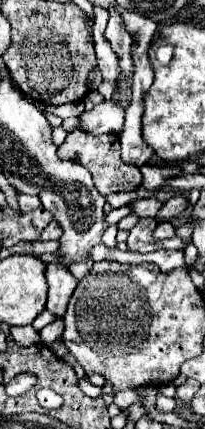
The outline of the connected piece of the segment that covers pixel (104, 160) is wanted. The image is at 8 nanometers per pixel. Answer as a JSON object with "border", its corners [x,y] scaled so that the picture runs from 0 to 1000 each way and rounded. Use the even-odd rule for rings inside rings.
{"border":[[[356,303],[346,312],[327,312],[317,331],[288,340],[288,368],[337,373],[356,364],[385,364],[395,382],[444,401],[454,424],[473,434],[473,443],[502,457],[532,457],[551,448],[639,448],[668,443],[698,424],[698,410],[678,401],[678,392],[639,392],[590,373],[590,354],[580,354],[580,317],[571,312],[502,312],[502,317],[444,317],[434,308],[405,303]]]}

